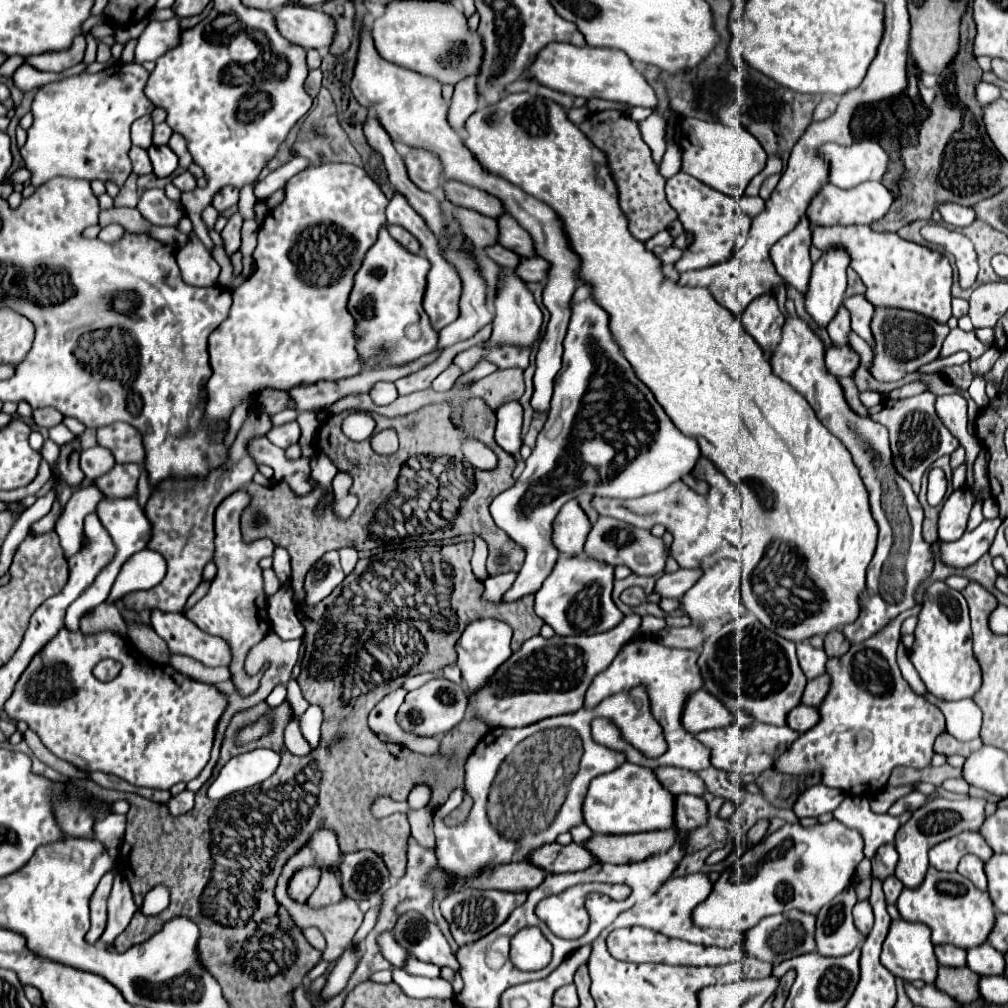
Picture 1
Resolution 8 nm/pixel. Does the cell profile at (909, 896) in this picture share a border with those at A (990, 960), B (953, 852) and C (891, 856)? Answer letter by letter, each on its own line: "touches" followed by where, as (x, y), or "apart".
A: touches (976, 945)
B: touches (940, 869)
C: apart

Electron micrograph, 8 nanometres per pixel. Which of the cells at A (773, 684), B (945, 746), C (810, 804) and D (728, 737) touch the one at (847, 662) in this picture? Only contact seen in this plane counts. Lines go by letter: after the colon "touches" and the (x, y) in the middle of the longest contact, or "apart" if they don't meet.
A: apart
B: touches (935, 740)
C: touches (835, 787)
D: touches (785, 750)

